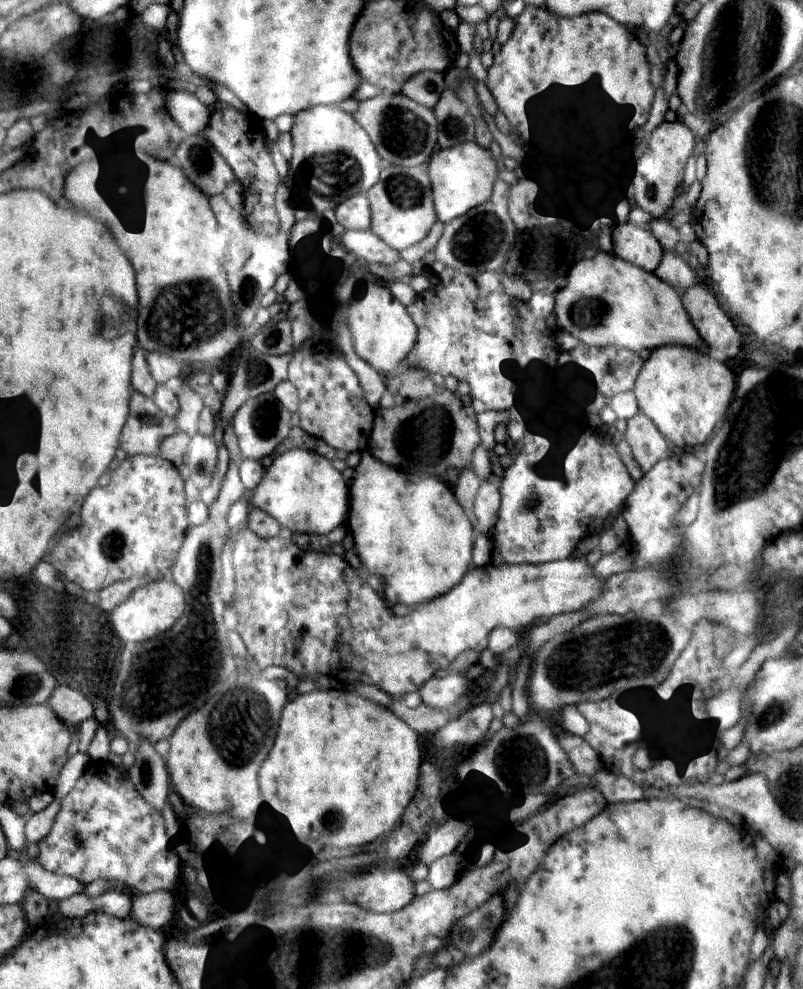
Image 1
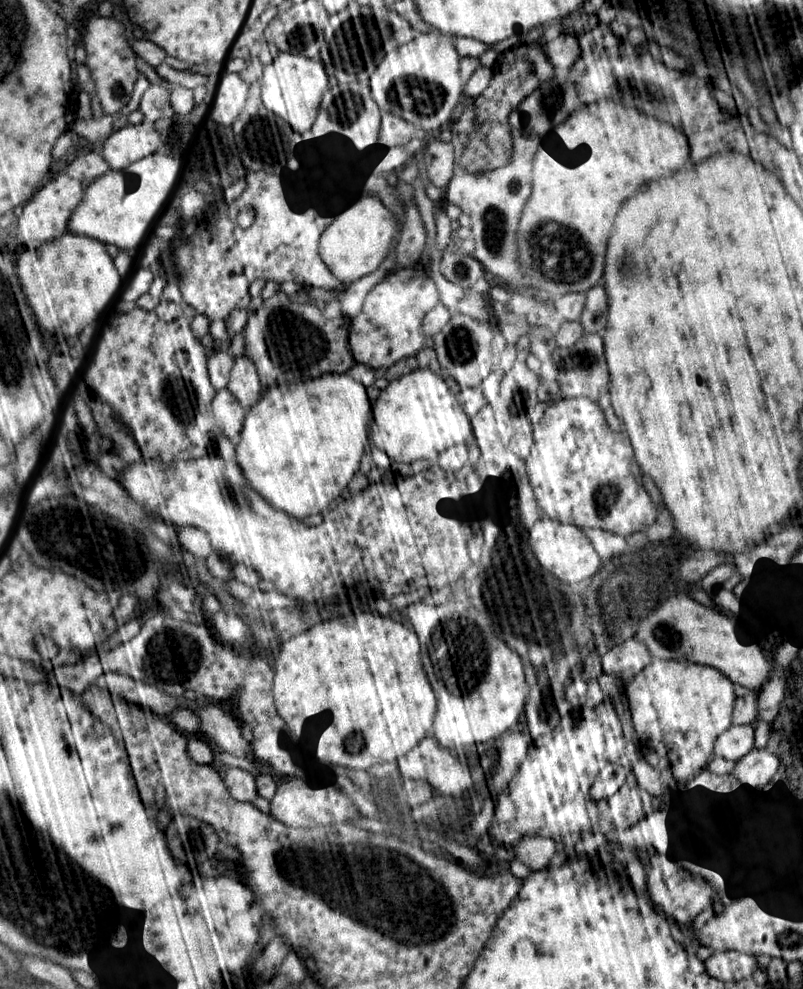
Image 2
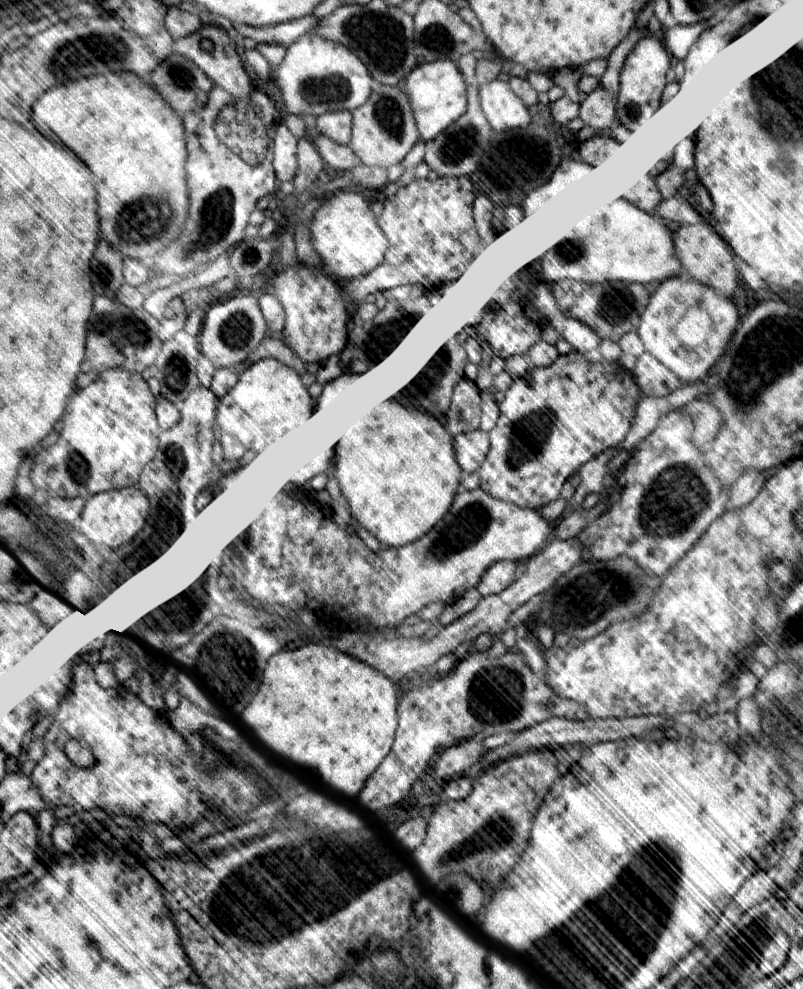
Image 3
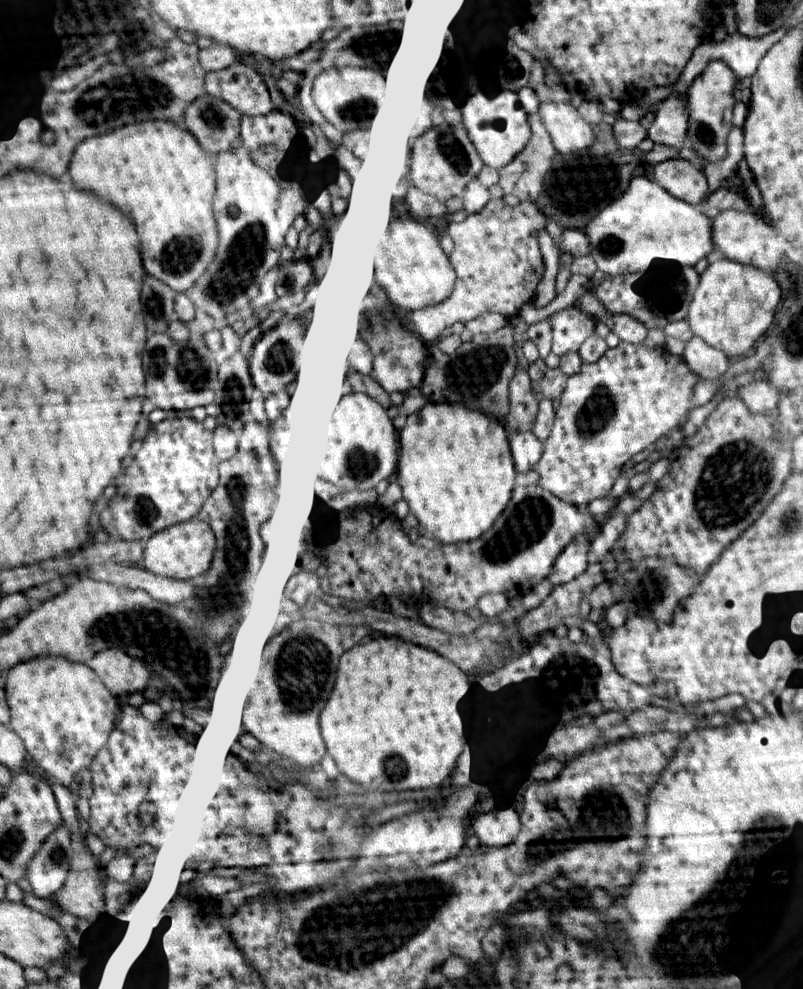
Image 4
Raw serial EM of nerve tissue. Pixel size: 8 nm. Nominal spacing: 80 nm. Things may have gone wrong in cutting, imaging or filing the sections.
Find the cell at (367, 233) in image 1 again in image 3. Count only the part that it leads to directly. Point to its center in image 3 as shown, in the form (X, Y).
(342, 158)

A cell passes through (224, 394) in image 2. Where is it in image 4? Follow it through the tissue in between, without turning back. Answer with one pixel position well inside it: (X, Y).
(527, 450)

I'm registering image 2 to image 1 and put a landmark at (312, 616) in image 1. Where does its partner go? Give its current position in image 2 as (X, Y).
(395, 537)

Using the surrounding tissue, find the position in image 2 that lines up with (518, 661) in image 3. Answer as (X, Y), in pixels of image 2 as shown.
(157, 620)

